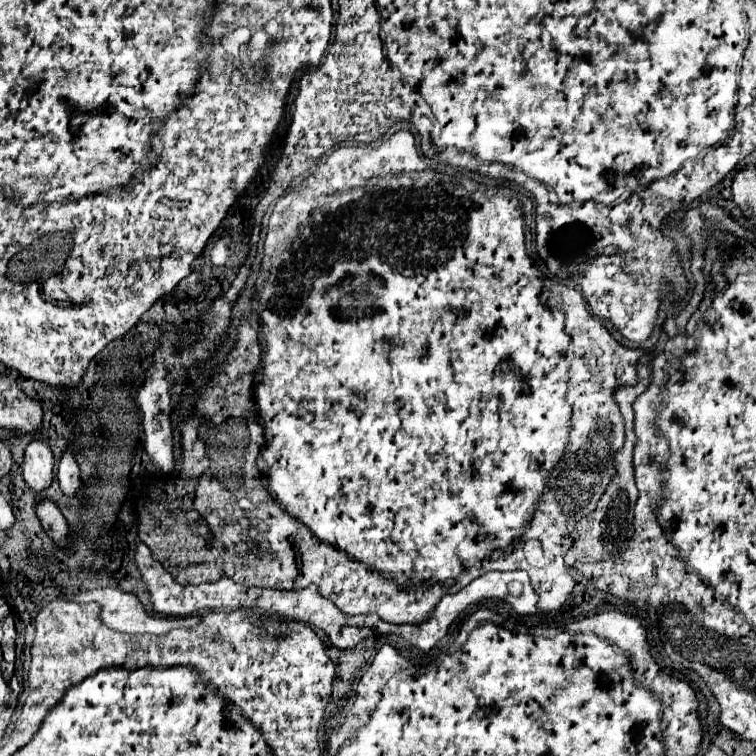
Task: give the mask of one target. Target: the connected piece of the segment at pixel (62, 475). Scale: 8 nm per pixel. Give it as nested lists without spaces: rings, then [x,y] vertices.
[[[65,451],[59,463],[59,471],[57,471],[57,479],[61,485],[61,491],[67,497],[75,497],[75,493],[81,489],[83,481],[79,475],[79,465],[75,461],[75,455],[71,451]]]

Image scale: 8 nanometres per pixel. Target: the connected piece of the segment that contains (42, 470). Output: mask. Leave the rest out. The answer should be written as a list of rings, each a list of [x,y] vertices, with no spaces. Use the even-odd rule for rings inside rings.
[[[31,441],[25,449],[23,479],[33,493],[45,491],[53,481],[53,453],[41,441]]]

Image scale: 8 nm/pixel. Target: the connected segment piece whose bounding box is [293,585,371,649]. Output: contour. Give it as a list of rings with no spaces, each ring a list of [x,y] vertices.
[[[317,585],[305,589],[293,589],[295,597],[301,597],[299,607],[295,607],[295,619],[301,619],[313,627],[327,633],[331,645],[337,649],[351,649],[357,643],[353,639],[363,639],[371,635],[371,619],[367,615],[347,615],[337,609],[337,605],[319,593]]]

